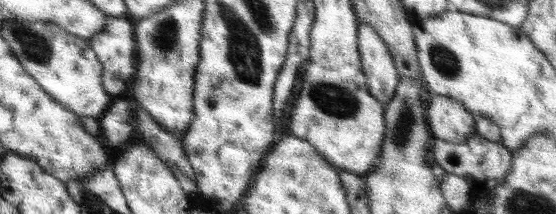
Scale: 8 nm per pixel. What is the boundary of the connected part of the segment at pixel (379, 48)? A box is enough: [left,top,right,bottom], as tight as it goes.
[358,22,399,105]

